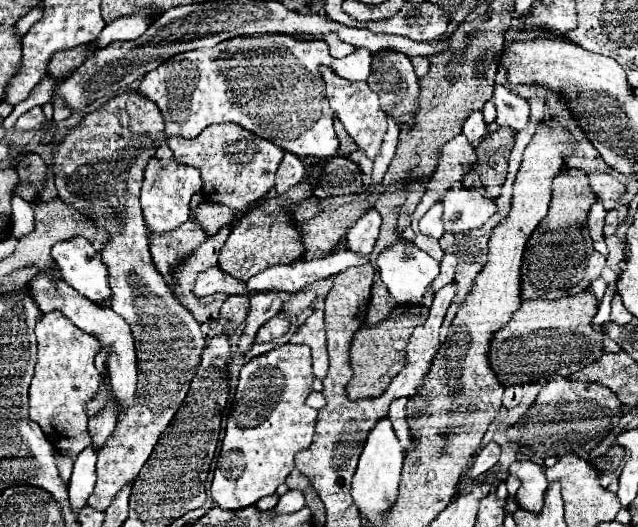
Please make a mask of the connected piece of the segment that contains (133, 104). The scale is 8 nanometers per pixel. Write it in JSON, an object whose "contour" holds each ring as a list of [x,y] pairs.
{"contour":[[[137,91],[123,93],[109,103],[105,103],[99,111],[87,115],[81,119],[81,123],[65,135],[65,139],[57,145],[55,153],[55,185],[59,199],[67,205],[71,205],[75,211],[85,215],[89,221],[93,221],[95,227],[107,231],[107,243],[101,251],[101,257],[109,269],[109,283],[113,291],[113,303],[111,309],[123,317],[135,339],[135,351],[137,351],[137,395],[135,403],[125,409],[115,425],[115,431],[109,435],[105,445],[99,449],[99,461],[97,461],[97,485],[93,493],[89,495],[89,505],[95,509],[107,509],[115,495],[125,487],[131,485],[145,461],[149,459],[159,435],[169,425],[177,409],[181,407],[183,399],[187,397],[189,385],[195,377],[195,369],[201,361],[201,351],[207,345],[205,337],[199,329],[199,323],[193,319],[193,315],[179,303],[179,299],[173,295],[169,285],[165,285],[165,279],[155,269],[149,253],[149,241],[147,241],[147,227],[143,221],[143,211],[139,203],[139,191],[143,181],[143,171],[151,155],[157,151],[159,143],[165,139],[163,135],[163,121],[161,111],[151,103],[145,101]]]}

